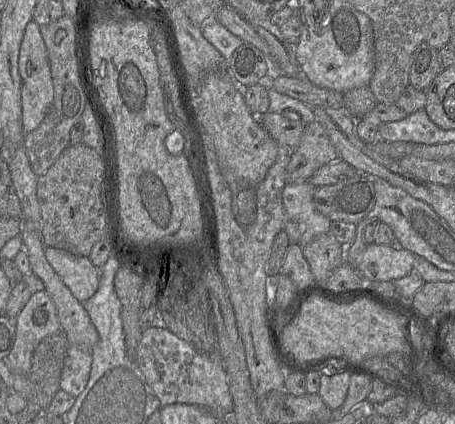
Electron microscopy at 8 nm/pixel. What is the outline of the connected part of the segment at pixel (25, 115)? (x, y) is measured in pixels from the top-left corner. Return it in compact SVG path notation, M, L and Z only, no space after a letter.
M34 20L29 21L25 27L19 50L18 70L21 78L22 123L25 133L29 133L39 127L54 98L46 45L40 26Z

